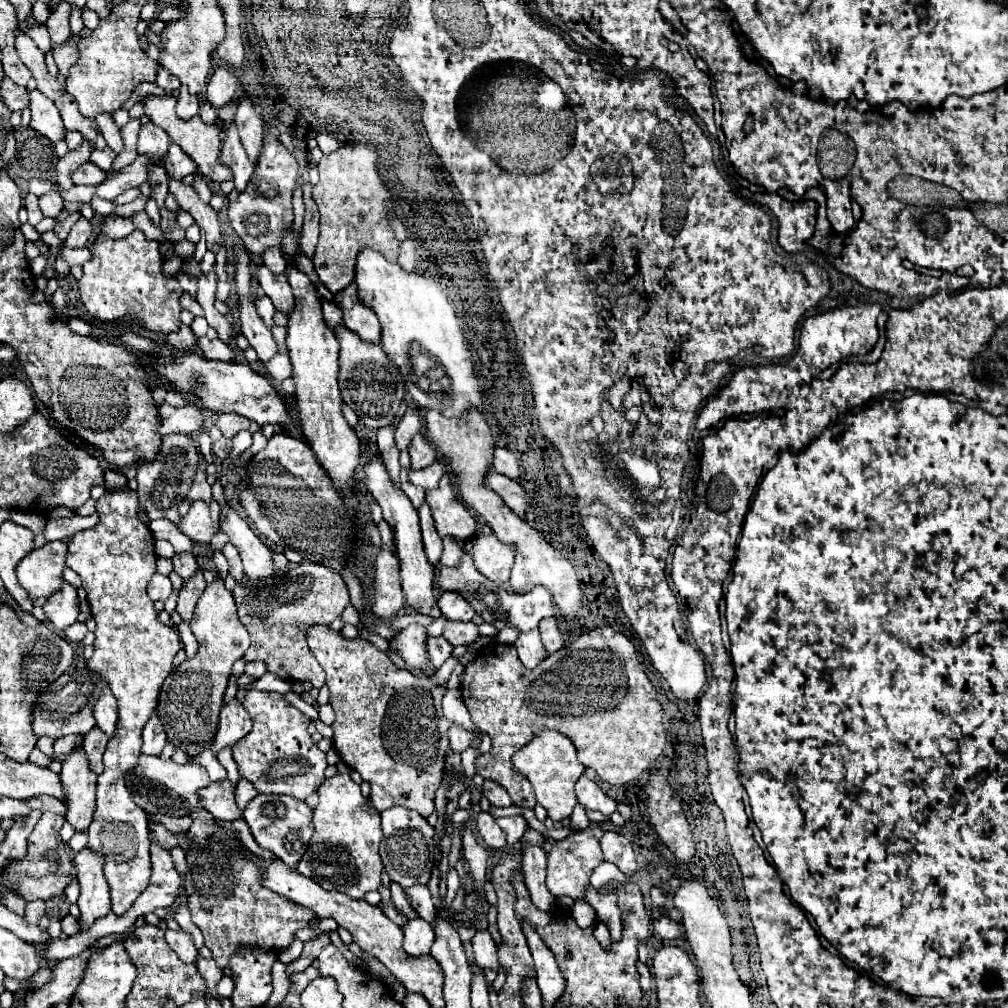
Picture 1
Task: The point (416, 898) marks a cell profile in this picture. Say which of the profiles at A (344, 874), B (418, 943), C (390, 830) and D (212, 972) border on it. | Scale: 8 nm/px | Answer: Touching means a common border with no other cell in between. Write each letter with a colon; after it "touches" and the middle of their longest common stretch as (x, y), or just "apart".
A: apart
B: touches (425, 920)
C: touches (415, 886)
D: apart

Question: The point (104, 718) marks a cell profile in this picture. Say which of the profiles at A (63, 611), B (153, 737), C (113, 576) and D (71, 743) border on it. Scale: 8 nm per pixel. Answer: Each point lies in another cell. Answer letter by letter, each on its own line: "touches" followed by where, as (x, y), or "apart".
A: apart
B: apart
C: touches (117, 708)
D: apart

